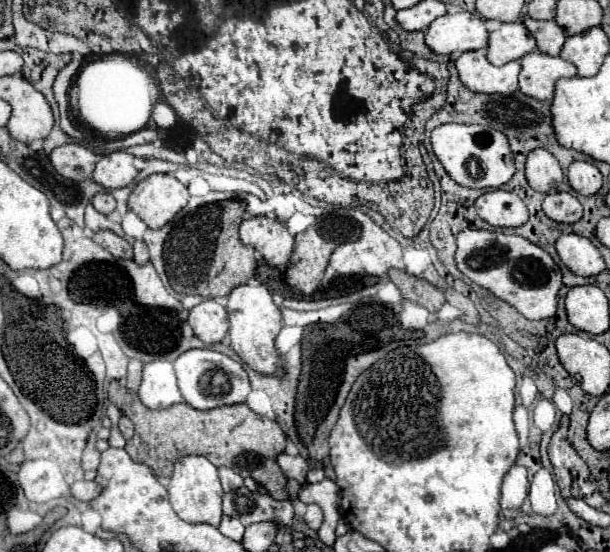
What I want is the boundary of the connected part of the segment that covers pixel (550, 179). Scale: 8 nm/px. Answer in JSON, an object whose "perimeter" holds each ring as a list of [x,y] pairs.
{"perimeter":[[[532,150],[526,160],[526,180],[534,190],[550,192],[562,182],[562,168],[548,150]]]}

